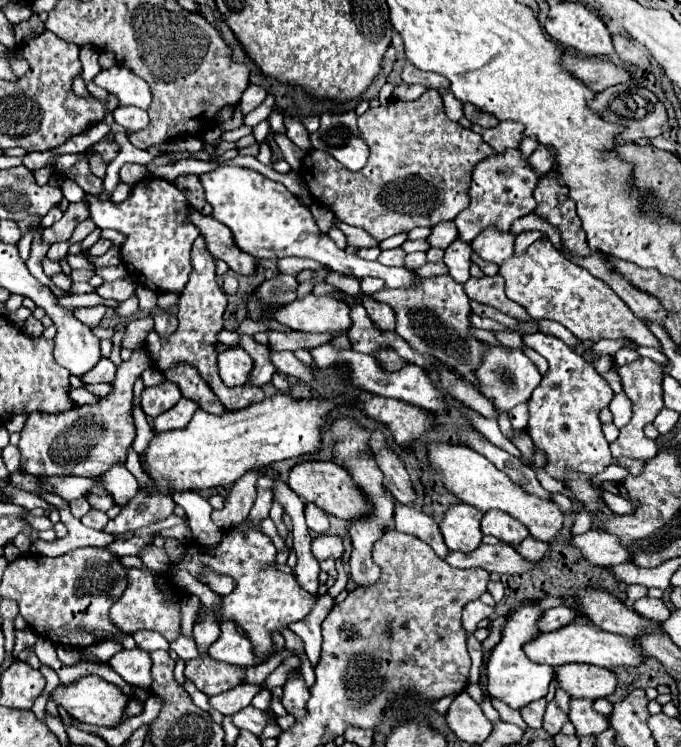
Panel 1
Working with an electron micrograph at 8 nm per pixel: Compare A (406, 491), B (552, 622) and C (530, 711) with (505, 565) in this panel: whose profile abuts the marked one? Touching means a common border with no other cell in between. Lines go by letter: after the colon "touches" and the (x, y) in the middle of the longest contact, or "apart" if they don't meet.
A: apart
B: apart
C: apart

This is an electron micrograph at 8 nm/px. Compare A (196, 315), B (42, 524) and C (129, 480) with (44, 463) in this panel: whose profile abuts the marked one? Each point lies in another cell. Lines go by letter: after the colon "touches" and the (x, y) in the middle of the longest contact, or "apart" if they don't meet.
A: touches (148, 356)
B: apart
C: touches (110, 467)

